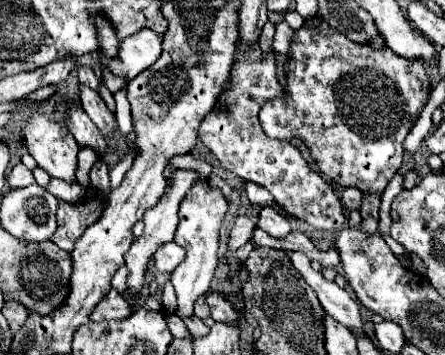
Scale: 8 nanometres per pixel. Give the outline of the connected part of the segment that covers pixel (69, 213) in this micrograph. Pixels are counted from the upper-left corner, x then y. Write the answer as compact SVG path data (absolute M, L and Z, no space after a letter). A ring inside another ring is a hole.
M90 186L84 194L84 198L76 204L68 204L64 200L58 200L56 210L56 232L50 238L56 246L64 248L66 252L74 250L74 242L84 234L84 230L94 224L104 210L104 194Z

